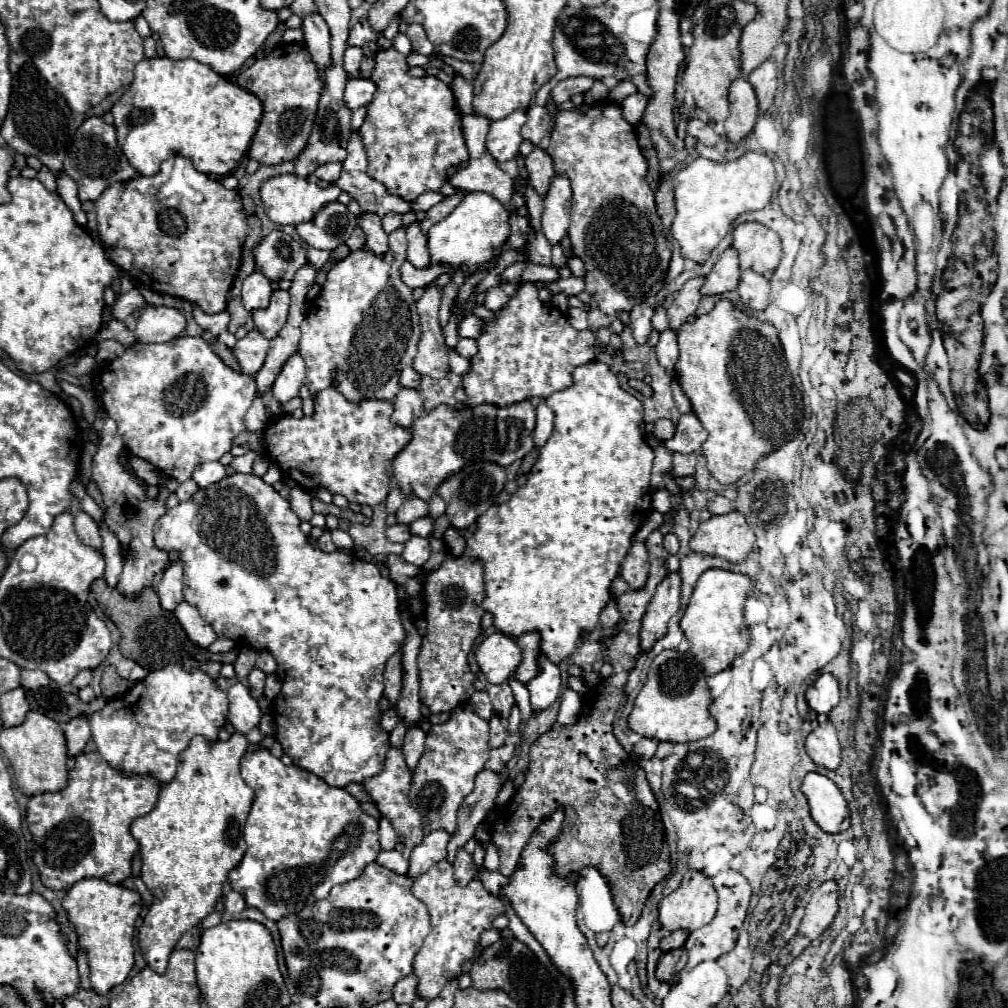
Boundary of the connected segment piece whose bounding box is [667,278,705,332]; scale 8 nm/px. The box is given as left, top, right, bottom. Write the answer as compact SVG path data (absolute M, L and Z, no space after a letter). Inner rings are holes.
M693 278L689 282L685 282L685 286L681 288L681 292L677 294L677 298L673 300L673 304L667 308L667 318L671 324L671 330L679 330L683 322L687 322L689 316L695 314L699 300L701 300L701 286L703 286L703 278Z

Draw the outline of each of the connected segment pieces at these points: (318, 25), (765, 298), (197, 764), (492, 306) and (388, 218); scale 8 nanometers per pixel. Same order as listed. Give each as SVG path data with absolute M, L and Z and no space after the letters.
M319 14L303 18L303 34L305 34L305 46L313 62L317 64L319 72L327 70L331 66L331 34L325 20Z
M743 270L737 292L751 310L765 310L769 302L769 280L753 270Z
M237 732L227 742L219 740L215 746L209 746L205 738L195 736L179 754L175 778L161 786L155 808L131 824L131 834L139 842L139 856L143 862L141 880L153 894L153 904L149 906L149 912L143 918L143 926L139 930L139 948L147 966L157 974L165 972L169 956L175 950L179 938L215 910L215 904L223 892L223 884L227 882L227 874L241 862L247 850L243 840L243 826L255 792L239 774L239 762L245 752L247 738Z
M505 282L505 284L499 284L497 290L489 290L489 294L485 296L485 306L493 312L499 312L505 308L505 304L511 300L511 296L515 294L515 290L519 288L519 284L511 284L511 282Z
M389 212L389 214L385 214L383 216L383 230L389 234L389 232L393 232L395 228L401 228L401 214L395 214L395 212Z

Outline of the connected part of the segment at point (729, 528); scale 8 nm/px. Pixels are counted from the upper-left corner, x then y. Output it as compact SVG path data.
M735 510L723 516L711 516L707 522L701 522L695 536L691 538L689 548L693 552L725 558L739 564L753 550L753 544L753 530L745 522L745 516Z

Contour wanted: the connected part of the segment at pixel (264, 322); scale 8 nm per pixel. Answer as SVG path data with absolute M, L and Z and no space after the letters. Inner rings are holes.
M277 290L271 296L271 304L265 310L255 310L253 320L255 328L267 338L273 340L279 330L285 326L289 314L289 294L285 290Z

